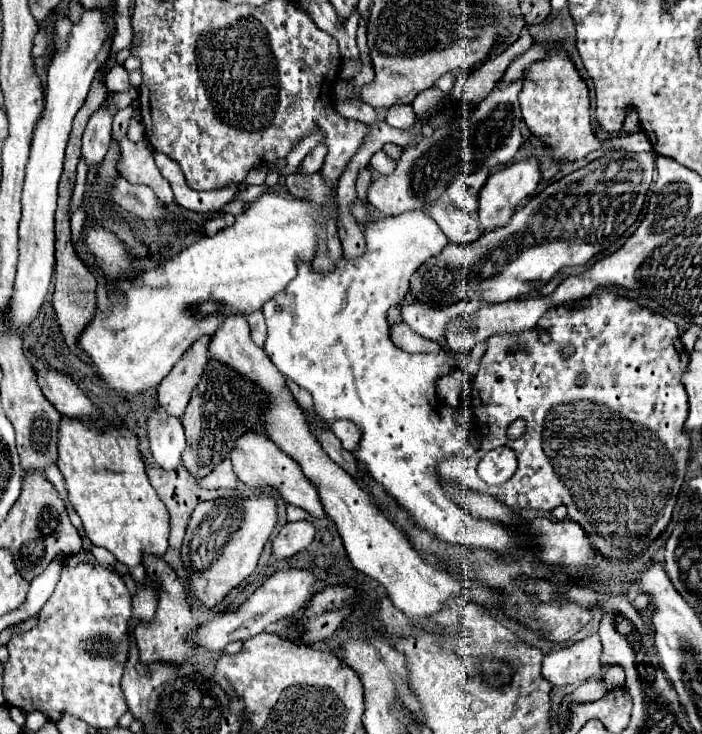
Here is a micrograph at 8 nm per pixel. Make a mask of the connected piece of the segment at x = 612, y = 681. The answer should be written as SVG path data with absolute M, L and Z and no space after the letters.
M612 666L608 670L608 674L604 674L602 679L606 682L606 688L612 690L612 688L618 688L618 686L624 686L625 684L625 672L621 666Z

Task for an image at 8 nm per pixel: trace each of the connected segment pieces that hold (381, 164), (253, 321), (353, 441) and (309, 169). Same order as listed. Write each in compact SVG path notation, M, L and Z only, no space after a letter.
M378 150L374 156L372 156L372 160L370 160L370 166L374 168L374 170L378 170L380 174L390 174L390 172L394 172L396 170L396 160L392 160L392 158L388 158L382 150Z
M262 312L248 314L248 324L250 324L250 330L252 330L252 342L256 346L264 348L264 342L266 342L266 322L264 322Z
M336 420L330 424L332 432L338 436L338 440L342 442L342 448L352 452L360 440L360 428L356 428L356 424L348 424L348 420Z
M316 146L304 160L302 164L298 166L298 174L314 174L320 170L320 164L324 162L324 156L326 156L326 150Z

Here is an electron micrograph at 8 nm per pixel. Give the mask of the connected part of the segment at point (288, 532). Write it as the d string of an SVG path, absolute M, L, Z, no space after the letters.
M306 520L300 522L288 522L280 534L272 540L272 554L278 560L290 558L298 554L300 550L308 548L310 542L314 540L314 526Z

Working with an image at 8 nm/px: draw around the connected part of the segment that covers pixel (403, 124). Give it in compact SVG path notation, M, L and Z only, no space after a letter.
M392 106L386 110L386 122L394 128L410 128L414 124L416 116L412 106Z

